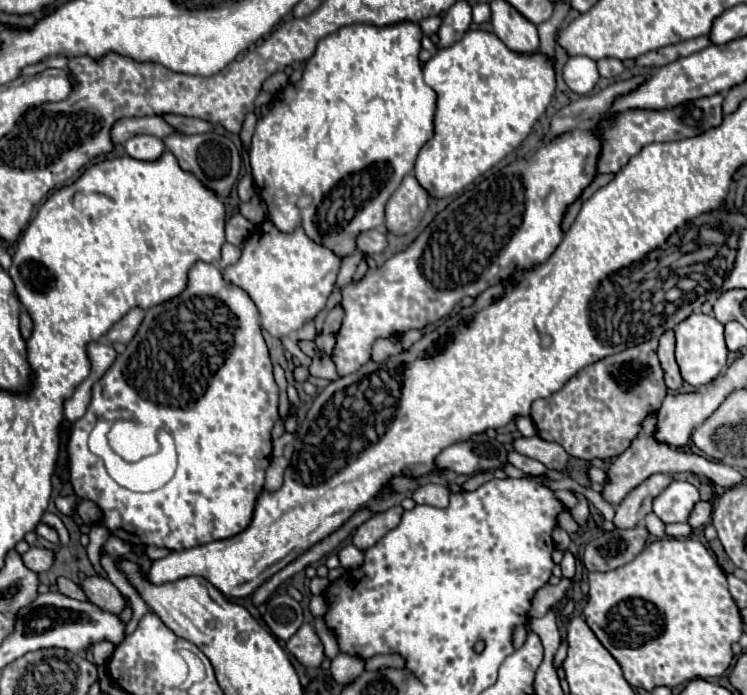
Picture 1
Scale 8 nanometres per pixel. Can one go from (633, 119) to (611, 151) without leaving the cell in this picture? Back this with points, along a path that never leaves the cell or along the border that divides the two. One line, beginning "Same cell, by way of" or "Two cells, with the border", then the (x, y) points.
Same cell, by way of (622, 125)

